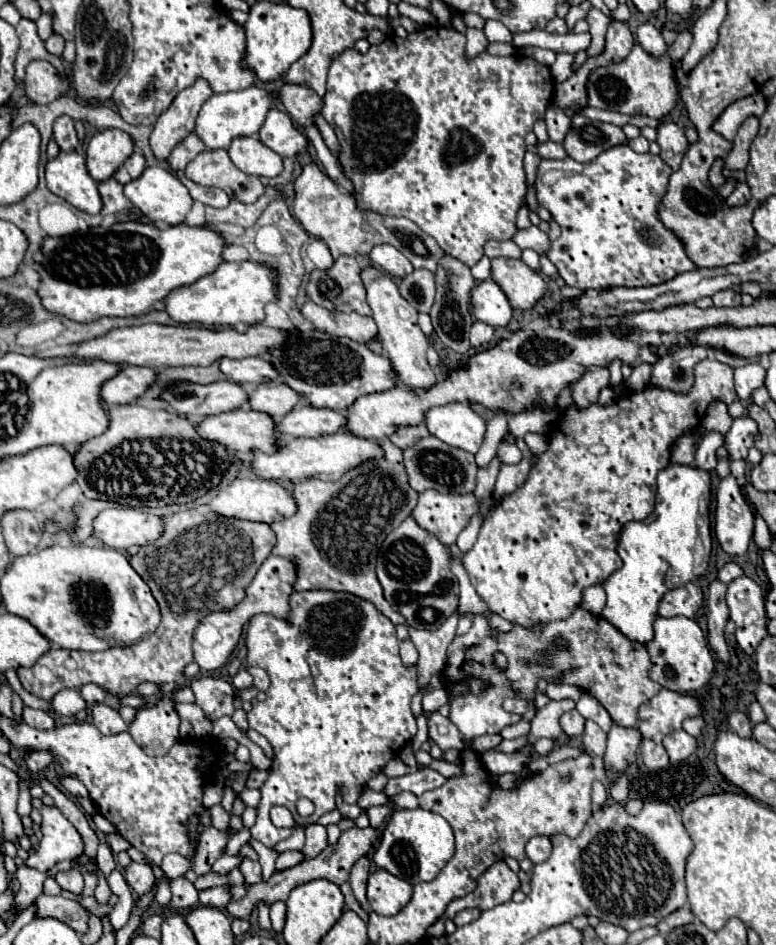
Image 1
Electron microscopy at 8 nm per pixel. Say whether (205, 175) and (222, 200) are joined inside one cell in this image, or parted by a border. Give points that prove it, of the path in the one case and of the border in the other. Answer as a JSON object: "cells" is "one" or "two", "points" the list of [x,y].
{"cells":"two","points":[[184,171],[185,176],[189,180],[201,186],[220,188],[229,196],[230,201]]}

